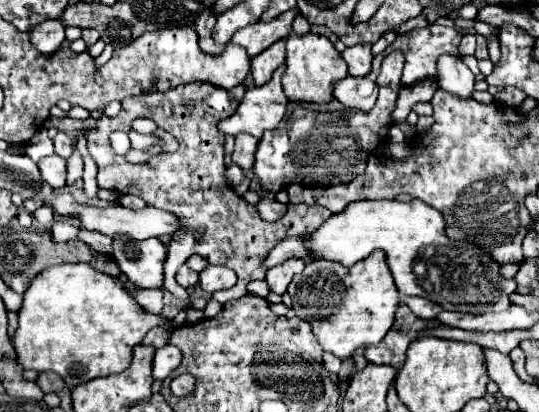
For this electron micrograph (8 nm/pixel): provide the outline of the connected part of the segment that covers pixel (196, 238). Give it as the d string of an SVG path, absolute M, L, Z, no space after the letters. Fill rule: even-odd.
M184 85L180 89L170 89L168 93L150 93L148 97L128 97L122 101L122 111L116 117L102 117L98 127L86 133L90 157L98 165L98 187L110 189L120 195L136 195L146 201L146 205L174 213L178 217L178 231L172 233L172 241L168 245L166 259L166 283L164 287L180 299L186 299L188 293L176 283L174 275L180 265L190 255L202 255L208 263L226 265L236 271L238 283L228 291L214 291L212 299L220 303L228 303L246 295L246 285L252 279L264 279L266 269L256 269L260 265L260 257L290 235L304 235L318 229L332 213L322 205L288 205L288 211L276 223L266 223L260 219L258 211L246 203L242 197L234 193L234 189L226 183L224 171L224 135L216 129L216 123L224 117L230 117L242 97L244 85L234 89L216 89L214 85ZM134 117L148 117L158 123L160 129L172 133L180 149L176 153L160 153L152 157L148 163L130 165L124 157L116 155L110 147L108 133L110 131L128 131L130 121Z

